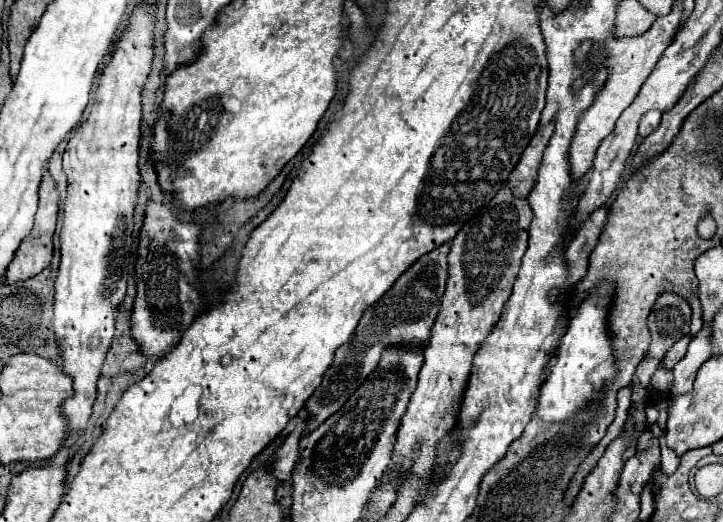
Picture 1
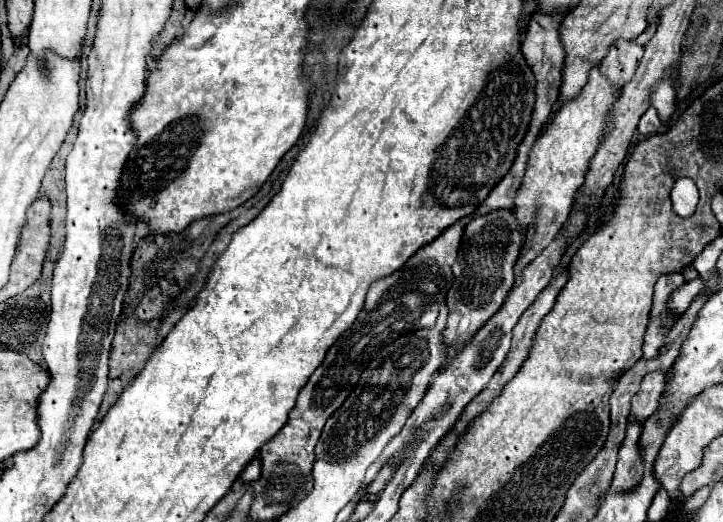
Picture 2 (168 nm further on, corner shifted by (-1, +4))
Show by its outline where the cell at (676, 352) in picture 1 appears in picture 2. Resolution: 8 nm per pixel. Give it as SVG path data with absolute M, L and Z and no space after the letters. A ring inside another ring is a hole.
M649 373L643 377L637 395L631 401L631 413L641 425L657 411L659 397L665 387L665 373Z

